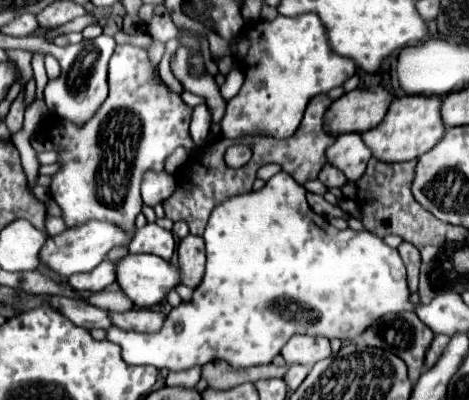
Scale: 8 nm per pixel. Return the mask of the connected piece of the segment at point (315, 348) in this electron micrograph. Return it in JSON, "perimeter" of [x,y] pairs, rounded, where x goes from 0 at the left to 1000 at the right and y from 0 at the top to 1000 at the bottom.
{"perimeter":[[[631,835],[601,870],[601,890],[610,895],[614,910],[661,910],[661,915],[670,915],[678,900],[687,900],[704,885],[708,885],[704,850],[695,850],[687,840],[665,845],[665,840]]]}

